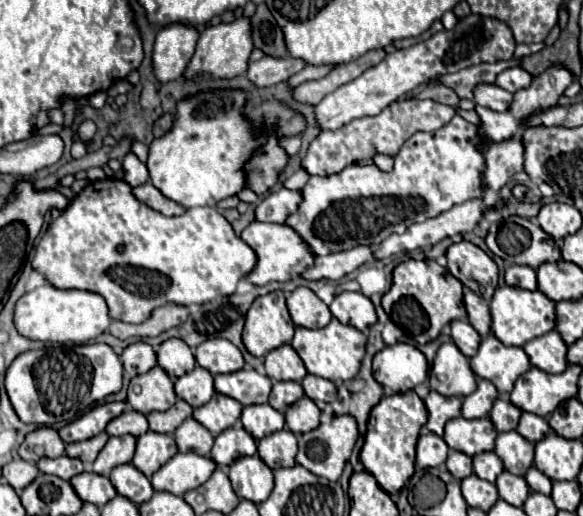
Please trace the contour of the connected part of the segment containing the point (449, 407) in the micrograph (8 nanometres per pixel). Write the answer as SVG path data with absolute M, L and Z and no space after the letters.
M430 391L428 397L424 399L426 409L428 409L428 431L436 433L436 435L444 435L444 425L446 421L460 417L460 409L462 409L462 401L458 397L444 397L438 391Z

